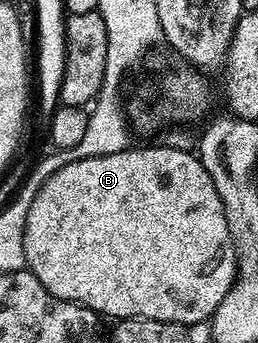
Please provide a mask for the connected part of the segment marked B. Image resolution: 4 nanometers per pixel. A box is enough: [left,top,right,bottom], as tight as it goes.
[24,145,238,323]

